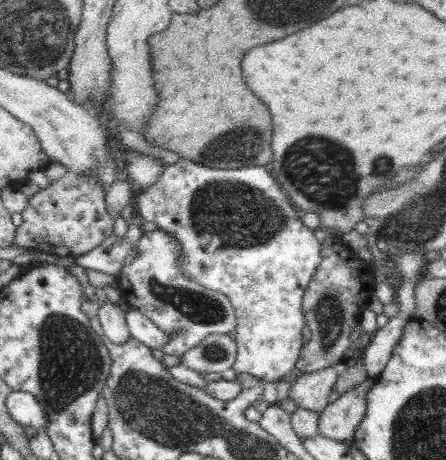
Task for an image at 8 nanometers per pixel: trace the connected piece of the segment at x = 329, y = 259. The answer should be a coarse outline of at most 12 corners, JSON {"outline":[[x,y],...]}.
{"outline":[[343,238],[321,242],[302,314],[300,375],[340,367],[375,293]]}

